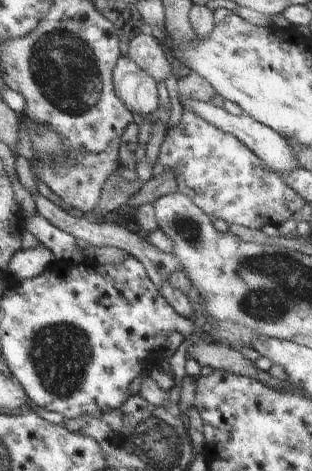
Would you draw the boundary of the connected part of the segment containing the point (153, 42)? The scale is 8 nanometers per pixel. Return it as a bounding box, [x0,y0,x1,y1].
[127,30,173,82]

